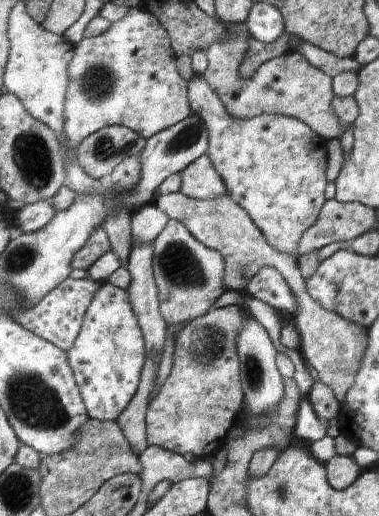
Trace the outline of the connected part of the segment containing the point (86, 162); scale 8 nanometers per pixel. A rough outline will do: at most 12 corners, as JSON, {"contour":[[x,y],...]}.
{"contour":[[105,126],[77,146],[81,168],[109,176],[145,139]]}

